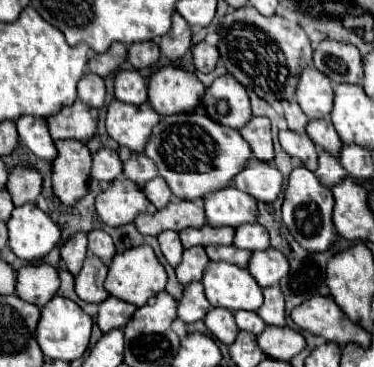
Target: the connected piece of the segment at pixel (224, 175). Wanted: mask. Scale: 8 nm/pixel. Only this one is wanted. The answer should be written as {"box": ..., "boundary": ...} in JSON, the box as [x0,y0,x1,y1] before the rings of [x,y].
{"box":[144,112,252,200],"boundary":[[[198,112],[162,118],[146,144],[144,154],[156,162],[158,174],[180,200],[198,200],[214,190],[230,186],[240,168],[252,158],[250,146],[238,130],[226,128]]]}

